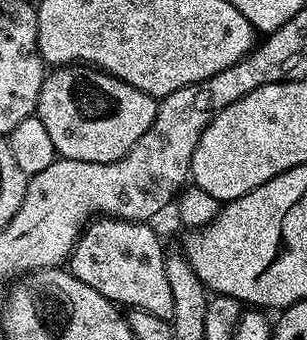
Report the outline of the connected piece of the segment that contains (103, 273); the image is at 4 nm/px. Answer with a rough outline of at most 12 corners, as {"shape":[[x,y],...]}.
{"shape":[[99,216],[68,271],[119,307],[172,315],[149,224]]}

